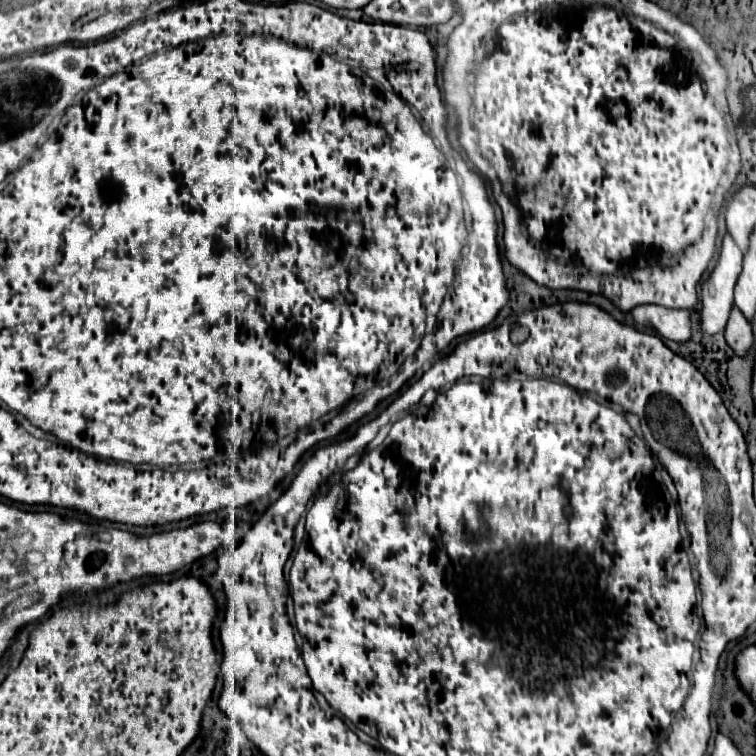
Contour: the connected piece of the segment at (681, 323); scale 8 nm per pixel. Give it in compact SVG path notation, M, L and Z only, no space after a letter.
M642 304L634 308L630 314L640 328L644 328L646 324L662 338L668 338L674 342L686 342L692 336L688 310L670 310L654 304L648 304L648 306Z

